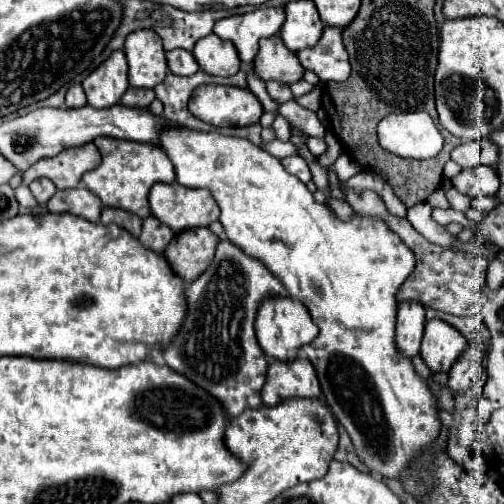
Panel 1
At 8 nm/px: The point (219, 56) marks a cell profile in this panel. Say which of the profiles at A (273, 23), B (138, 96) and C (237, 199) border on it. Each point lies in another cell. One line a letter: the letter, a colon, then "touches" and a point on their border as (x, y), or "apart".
A: touches (232, 44)
B: apart
C: apart

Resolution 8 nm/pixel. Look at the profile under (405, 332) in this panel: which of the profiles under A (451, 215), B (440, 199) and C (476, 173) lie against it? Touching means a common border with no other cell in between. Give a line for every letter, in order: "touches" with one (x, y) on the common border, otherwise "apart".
A: apart
B: apart
C: apart

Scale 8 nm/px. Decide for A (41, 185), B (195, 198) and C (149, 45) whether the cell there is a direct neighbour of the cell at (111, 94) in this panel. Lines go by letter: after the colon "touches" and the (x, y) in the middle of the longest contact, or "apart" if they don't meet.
A: apart
B: apart
C: touches (127, 66)

